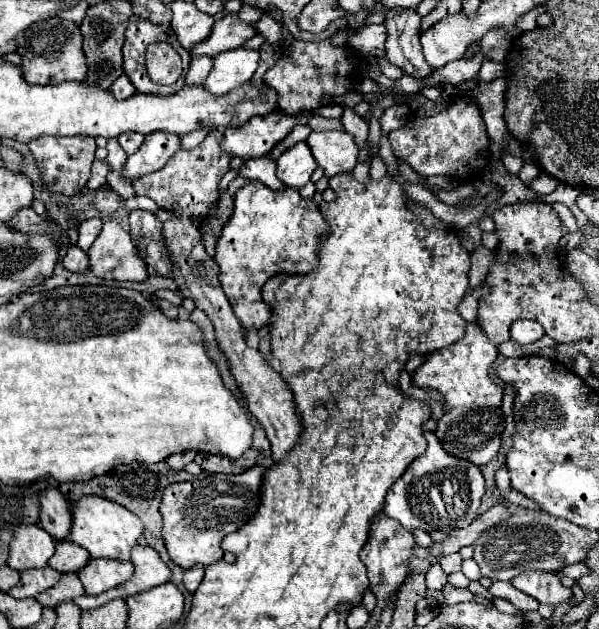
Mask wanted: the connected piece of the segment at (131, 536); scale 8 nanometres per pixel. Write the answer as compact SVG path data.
M87 495L87 497L81 497L79 501L73 501L71 515L73 515L71 539L83 549L87 549L91 557L129 561L131 547L143 535L143 523L137 519L137 515L133 515L129 509L109 499L101 499L99 495Z

